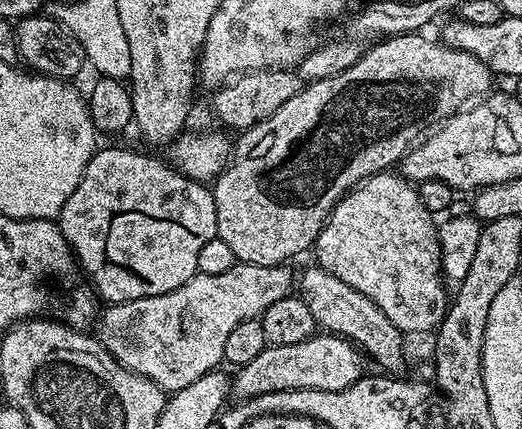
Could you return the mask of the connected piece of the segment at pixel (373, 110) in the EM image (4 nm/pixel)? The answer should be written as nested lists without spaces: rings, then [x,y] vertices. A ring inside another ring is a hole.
[[[422,33],[391,35],[375,42],[370,47],[367,46],[363,50],[362,56],[356,61],[356,65],[352,65],[352,69],[344,69],[344,73],[336,73],[336,77],[324,77],[315,83],[305,84],[302,90],[297,91],[292,97],[288,97],[288,101],[284,101],[284,105],[280,105],[280,109],[276,109],[276,113],[272,117],[260,121],[254,127],[248,128],[237,136],[238,143],[236,139],[232,147],[230,162],[223,166],[221,175],[212,183],[214,204],[216,205],[216,225],[218,226],[217,236],[222,238],[225,244],[232,249],[237,262],[277,267],[290,261],[286,259],[294,259],[297,255],[304,254],[305,251],[307,254],[318,240],[318,235],[322,232],[322,227],[326,224],[326,218],[330,216],[334,206],[351,189],[357,187],[359,183],[363,183],[371,175],[389,172],[393,168],[390,167],[393,163],[394,166],[401,164],[406,152],[415,146],[416,140],[431,126],[429,123],[434,118],[438,118],[438,121],[445,121],[451,115],[458,114],[471,101],[485,96],[491,90],[490,79],[492,80],[492,73],[484,65],[484,61],[480,61],[480,57],[472,57],[472,53],[452,49],[444,41],[439,41],[437,38],[435,38],[436,40],[425,39],[424,36],[425,34]]]

